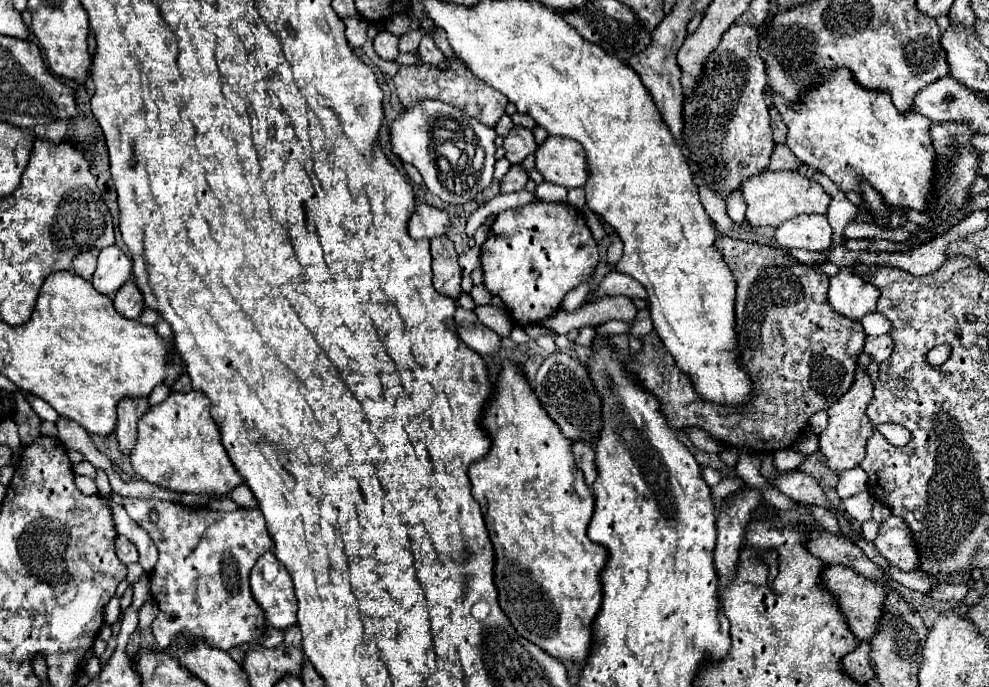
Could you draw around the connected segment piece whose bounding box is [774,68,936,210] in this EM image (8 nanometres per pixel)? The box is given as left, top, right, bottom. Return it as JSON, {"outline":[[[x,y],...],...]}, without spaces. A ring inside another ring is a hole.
{"outline":[[[840,68],[828,78],[828,82],[812,88],[810,92],[804,92],[798,106],[788,104],[786,100],[782,100],[782,96],[774,98],[774,106],[788,126],[786,146],[796,154],[800,162],[824,172],[840,190],[860,192],[860,178],[864,178],[890,206],[926,210],[934,200],[932,180],[936,152],[928,134],[932,122],[914,110],[908,112],[908,116],[900,116],[888,96],[884,96],[884,92],[868,92],[866,88],[860,88],[852,80],[848,70]]]}

